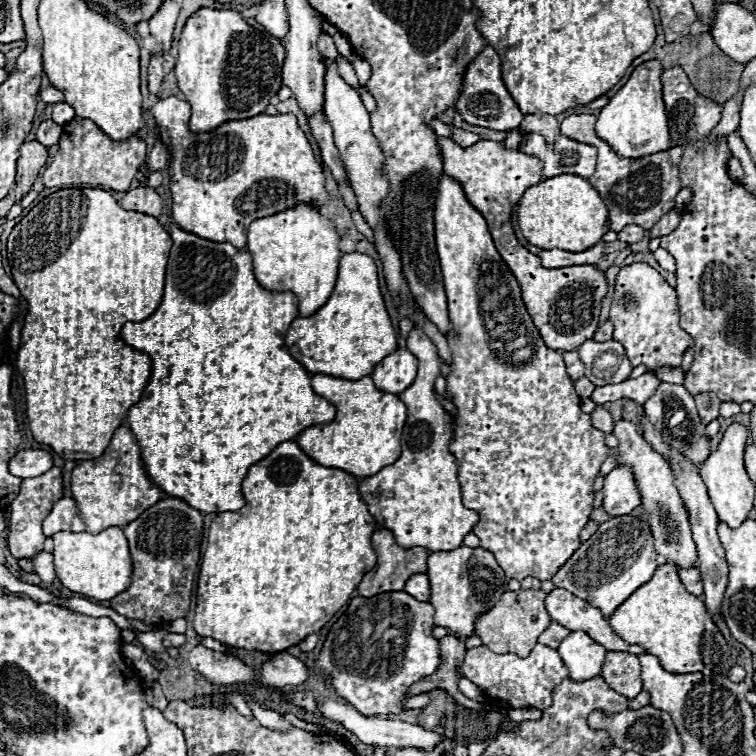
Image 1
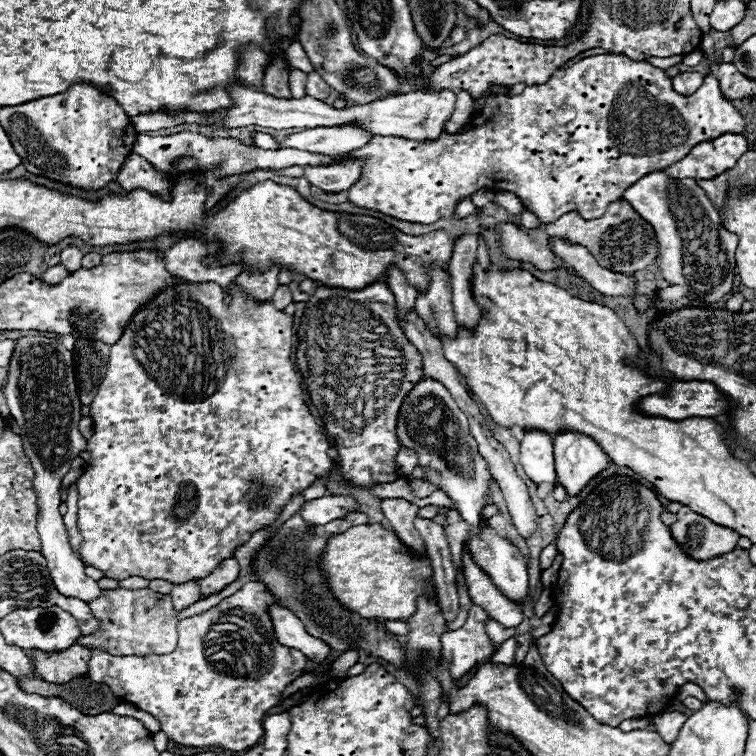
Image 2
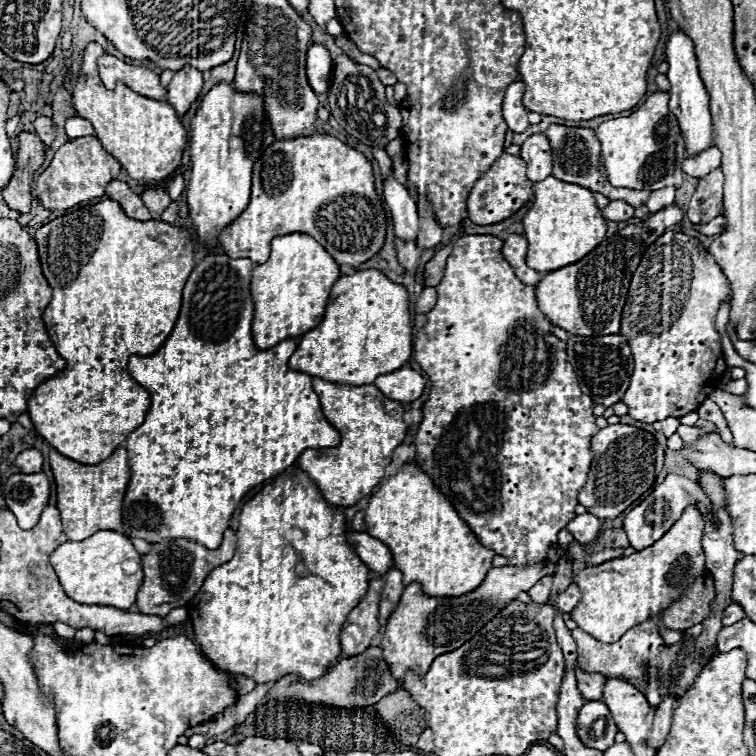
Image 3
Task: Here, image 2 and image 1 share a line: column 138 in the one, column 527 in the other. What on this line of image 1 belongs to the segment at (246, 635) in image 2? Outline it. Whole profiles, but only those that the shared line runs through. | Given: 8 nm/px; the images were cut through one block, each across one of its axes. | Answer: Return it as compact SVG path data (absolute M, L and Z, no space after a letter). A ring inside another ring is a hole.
M536 644L536 648L526 658L518 658L516 654L496 654L488 646L478 646L466 650L464 656L464 678L472 680L492 702L500 700L510 704L512 708L538 708L544 710L552 704L552 690L564 678L568 678L568 670L554 648Z

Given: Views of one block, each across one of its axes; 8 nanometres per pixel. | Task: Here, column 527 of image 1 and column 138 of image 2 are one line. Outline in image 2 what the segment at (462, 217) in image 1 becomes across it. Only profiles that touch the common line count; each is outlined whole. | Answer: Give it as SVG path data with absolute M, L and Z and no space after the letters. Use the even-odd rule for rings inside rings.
M180 282L180 284L172 286L172 288L164 288L160 294L156 294L148 304L144 304L144 306L132 316L132 322L126 324L126 328L124 328L120 340L118 340L116 344L112 344L110 360L108 360L108 368L106 368L106 376L104 376L104 380L102 380L102 386L98 386L98 392L96 392L92 404L90 404L90 418L92 418L92 422L94 422L94 426L92 426L94 434L92 434L92 438L88 438L90 460L88 460L88 464L86 464L86 468L84 468L84 474L82 474L82 476L78 478L78 482L76 482L76 488L78 488L78 528L80 528L80 534L82 534L80 554L82 554L84 564L102 570L102 572L106 574L106 578L112 578L112 580L124 580L124 578L130 578L130 576L148 578L148 580L162 578L162 580L168 580L168 582L172 582L172 584L182 584L182 582L188 582L188 580L192 580L192 578L206 578L208 574L214 572L214 568L216 568L222 560L232 558L232 552L234 552L234 548L236 548L238 544L246 542L254 532L272 526L290 498L294 498L296 494L304 492L304 490L306 490L308 486L312 486L318 478L328 478L328 474L330 474L330 470L332 470L332 464L334 464L334 462L332 462L332 458L328 458L328 448L330 448L328 438L326 438L326 434L322 432L322 428L316 424L314 416L310 414L308 404L304 402L302 374L300 374L300 370L296 368L294 358L292 358L292 336L294 336L294 334L292 334L292 322L294 322L294 318L288 316L288 314L282 312L282 310L276 310L274 304L272 304L270 300L266 300L266 302L256 302L256 300L248 298L246 292L244 292L240 286L236 286L234 282L228 286L228 294L230 294L232 302L226 306L226 304L224 304L224 290L222 290L218 284L214 284L214 282L196 282L196 284L192 284L192 282Z

